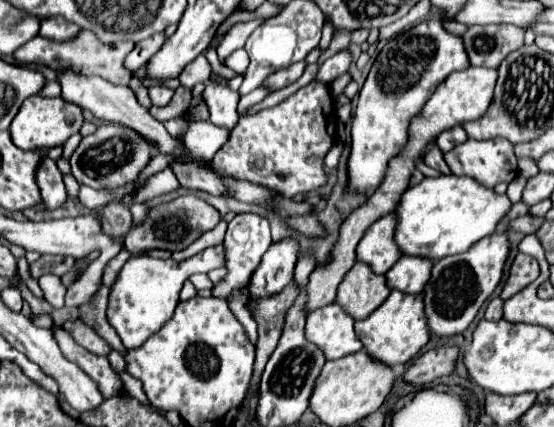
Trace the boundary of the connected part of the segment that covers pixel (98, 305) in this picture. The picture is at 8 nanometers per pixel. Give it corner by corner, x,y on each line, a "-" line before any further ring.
100,287
95,298
89,303
80,306
82,321
91,326
114,350
125,356
127,349
114,328
106,320
107,303
110,288

